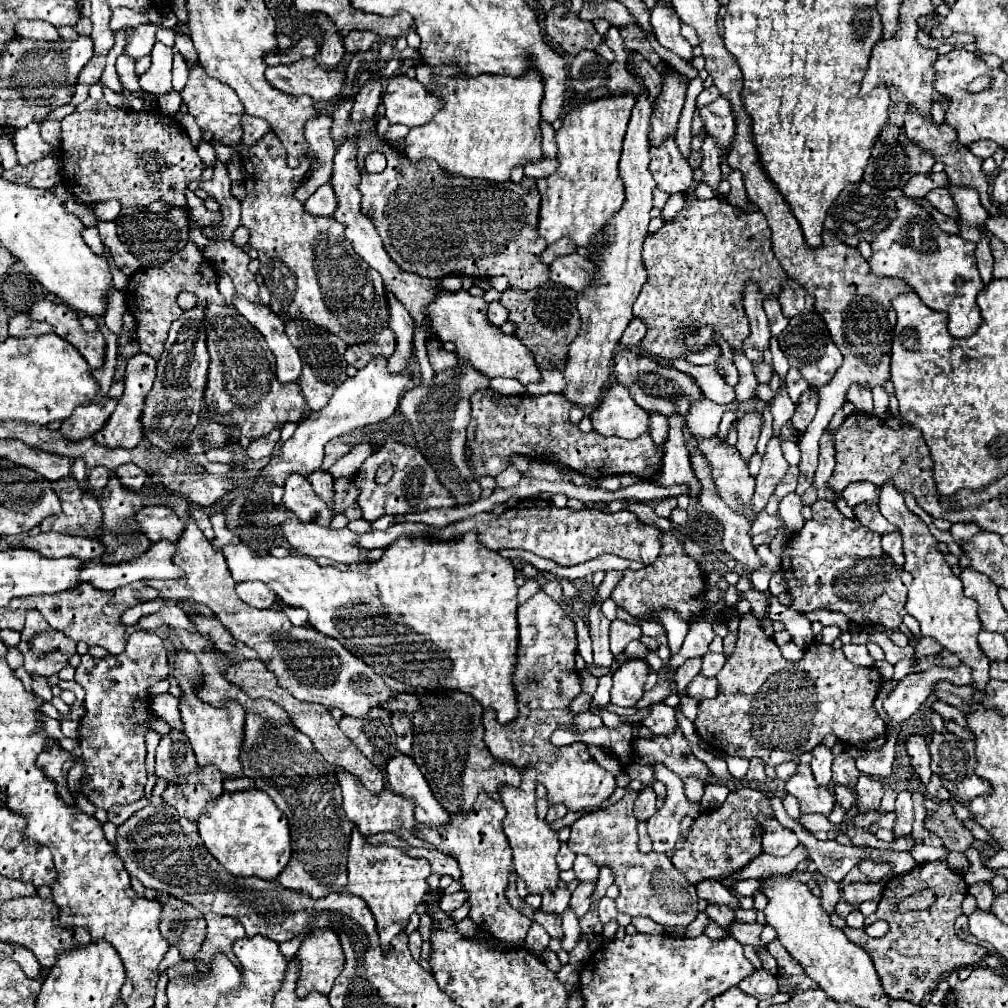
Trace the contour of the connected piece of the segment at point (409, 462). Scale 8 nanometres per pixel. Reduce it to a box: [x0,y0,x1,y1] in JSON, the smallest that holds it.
[355,442,455,522]

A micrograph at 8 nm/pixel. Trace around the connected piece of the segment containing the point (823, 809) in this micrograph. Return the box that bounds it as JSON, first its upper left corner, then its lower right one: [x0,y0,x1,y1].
[785,764,833,816]

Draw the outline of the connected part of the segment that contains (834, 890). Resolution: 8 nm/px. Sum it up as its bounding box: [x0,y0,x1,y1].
[821,880,841,914]

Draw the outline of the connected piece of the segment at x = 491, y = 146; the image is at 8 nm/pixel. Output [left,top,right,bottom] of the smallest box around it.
[405,64,541,182]

